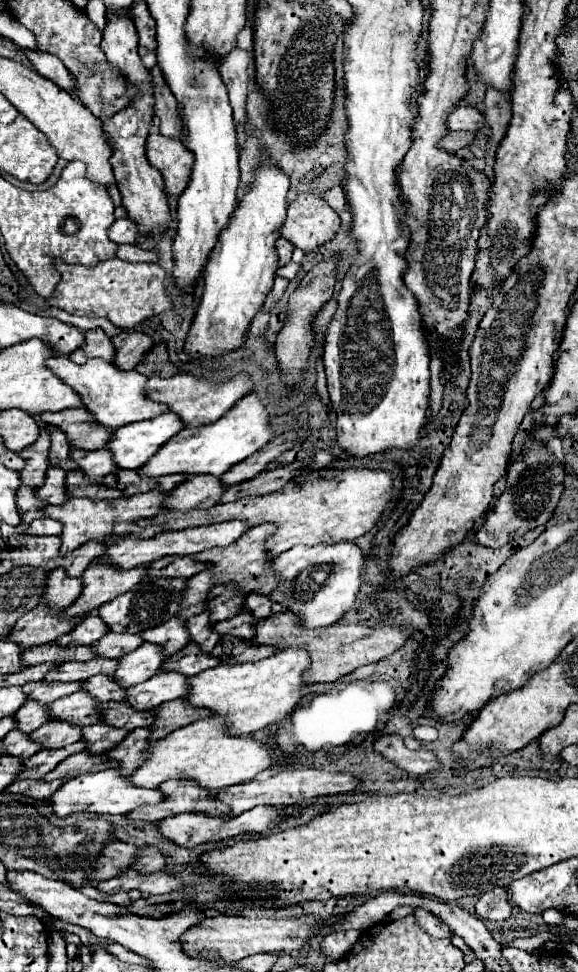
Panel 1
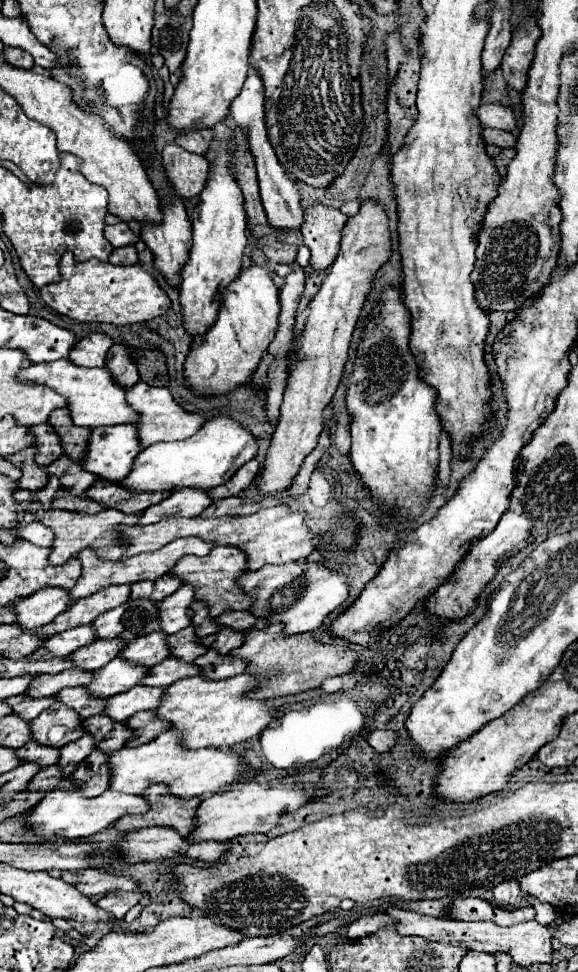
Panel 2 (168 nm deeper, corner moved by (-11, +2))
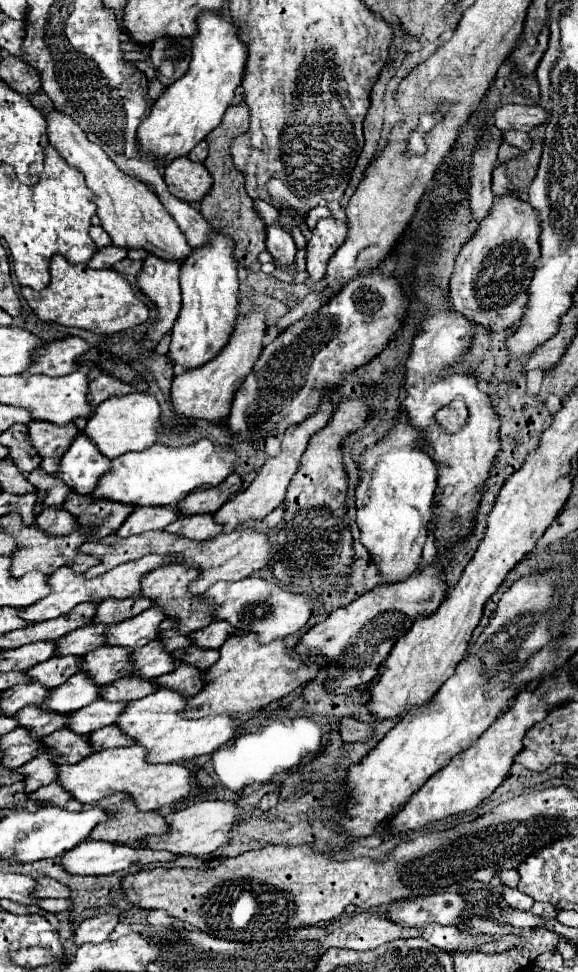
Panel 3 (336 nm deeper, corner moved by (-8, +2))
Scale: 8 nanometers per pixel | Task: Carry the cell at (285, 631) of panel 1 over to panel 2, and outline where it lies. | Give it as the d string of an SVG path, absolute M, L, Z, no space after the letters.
M266 624L264 628L248 630L244 634L244 642L240 648L232 650L230 656L240 656L248 660L248 674L272 672L272 676L252 692L252 696L260 696L260 700L272 700L278 696L298 694L310 688L322 686L328 676L340 676L352 670L356 662L356 652L336 644L320 644L312 638L312 634L294 634L282 636L282 624Z

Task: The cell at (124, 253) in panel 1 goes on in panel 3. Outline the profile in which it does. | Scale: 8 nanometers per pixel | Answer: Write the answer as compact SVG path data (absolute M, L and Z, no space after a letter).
M107 246L107 248L101 248L95 252L89 266L91 268L111 268L115 262L121 262L123 258L127 258L127 248Z

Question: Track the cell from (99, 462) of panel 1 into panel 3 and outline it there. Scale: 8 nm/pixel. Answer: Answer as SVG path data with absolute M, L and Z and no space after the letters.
M35 468L33 472L29 472L27 480L31 480L37 488L37 494L39 494L37 502L41 502L45 506L63 504L71 492L71 488L59 476L45 474L45 470L41 470L41 468Z

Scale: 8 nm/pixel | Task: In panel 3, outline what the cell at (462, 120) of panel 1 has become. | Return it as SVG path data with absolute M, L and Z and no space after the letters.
M503 104L493 112L493 122L499 130L525 130L545 124L549 120L549 112L543 106L517 106L517 104Z

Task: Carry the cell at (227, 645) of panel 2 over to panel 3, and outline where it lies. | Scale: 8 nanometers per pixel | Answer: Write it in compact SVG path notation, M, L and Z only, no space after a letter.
M189 646L185 650L185 654L181 656L181 660L193 660L193 664L197 664L199 668L209 668L217 662L219 658L219 650L217 648L199 648L199 646Z

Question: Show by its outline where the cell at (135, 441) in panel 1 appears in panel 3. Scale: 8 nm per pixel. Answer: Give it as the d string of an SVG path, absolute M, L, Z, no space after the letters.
M79 434L61 458L59 478L75 492L91 494L99 480L111 470L111 460L99 452L87 434Z

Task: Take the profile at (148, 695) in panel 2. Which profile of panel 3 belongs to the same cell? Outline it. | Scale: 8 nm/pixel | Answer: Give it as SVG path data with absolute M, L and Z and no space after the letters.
M105 698L95 700L93 704L71 712L73 724L69 724L69 728L73 728L75 732L95 732L99 728L115 724L117 718L123 714L125 706L127 702L109 702Z

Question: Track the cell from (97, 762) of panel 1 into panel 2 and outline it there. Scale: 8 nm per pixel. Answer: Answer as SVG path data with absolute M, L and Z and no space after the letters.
M56 764L42 768L28 782L28 790L34 790L34 792L50 792L50 790L58 790L58 788L68 790L68 788L74 788L74 784L70 784L68 778L60 778L60 770Z

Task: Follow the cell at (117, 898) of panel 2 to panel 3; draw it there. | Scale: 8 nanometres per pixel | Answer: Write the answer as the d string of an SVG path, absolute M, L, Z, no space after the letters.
M97 914L93 918L87 918L79 924L79 928L75 930L75 944L81 946L81 944L87 944L87 942L103 942L109 938L109 934L113 932L113 928L117 926L119 922L119 916L117 914Z

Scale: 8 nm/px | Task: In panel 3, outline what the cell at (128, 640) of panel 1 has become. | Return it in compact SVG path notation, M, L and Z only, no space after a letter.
M53 656L47 662L41 662L33 668L27 670L27 674L31 676L31 680L49 684L49 688L57 688L59 684L67 682L75 672L79 672L83 666L83 658L81 656Z

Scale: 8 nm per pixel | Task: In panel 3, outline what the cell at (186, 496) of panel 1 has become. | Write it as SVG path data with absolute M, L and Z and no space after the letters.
M139 506L117 530L119 536L141 534L145 530L163 530L171 522L179 520L181 512L177 506Z

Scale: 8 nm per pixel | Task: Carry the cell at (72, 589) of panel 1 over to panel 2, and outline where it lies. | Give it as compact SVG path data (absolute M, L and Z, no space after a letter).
M64 588L38 590L36 594L14 604L16 624L24 624L24 628L40 628L44 624L50 624L70 604L72 600Z

